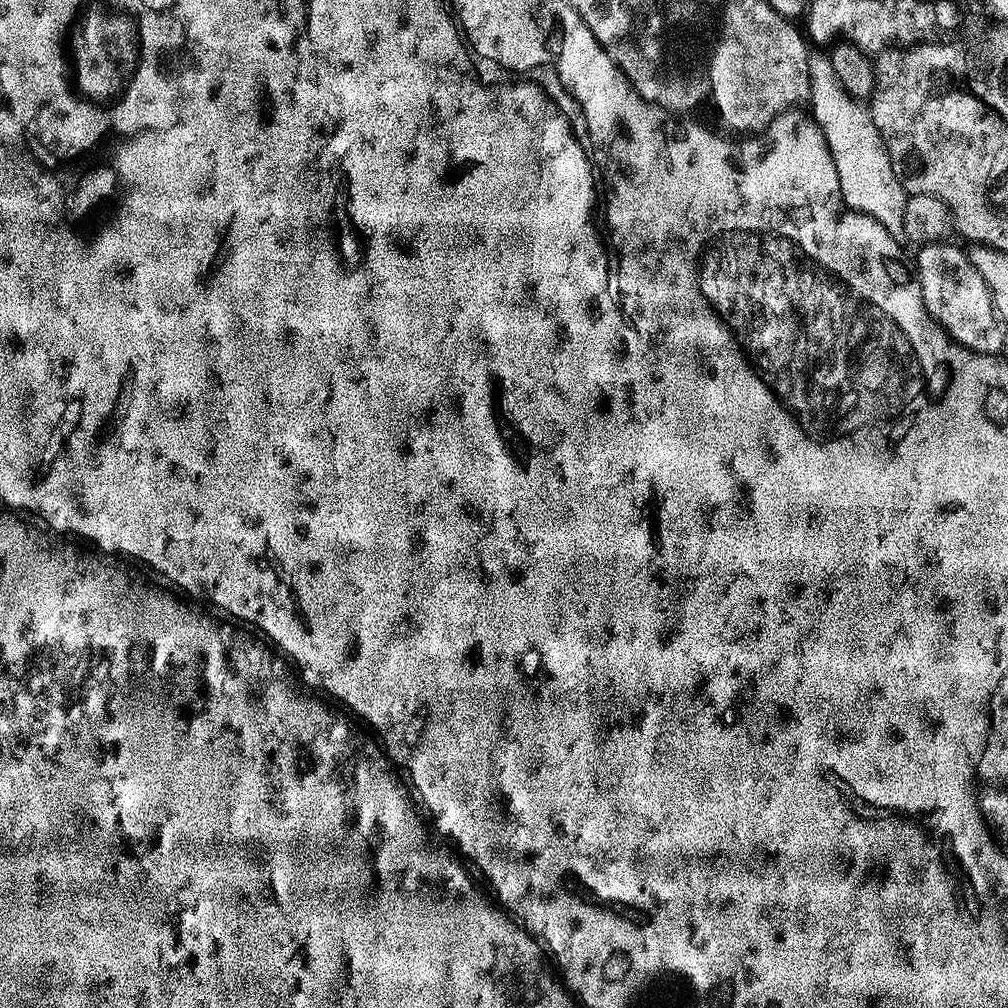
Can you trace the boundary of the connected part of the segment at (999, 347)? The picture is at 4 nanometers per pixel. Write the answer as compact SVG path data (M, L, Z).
M953 242L925 244L916 256L914 276L922 290L928 313L952 339L975 352L1003 353L1005 321L996 312L982 274L974 270L967 251Z

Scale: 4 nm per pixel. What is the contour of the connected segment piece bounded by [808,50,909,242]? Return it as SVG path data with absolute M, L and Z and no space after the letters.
M816 50L809 55L808 69L810 70L810 84L812 95L810 97L811 113L817 124L820 125L820 132L826 138L830 158L834 158L834 170L838 170L838 182L842 190L844 207L852 209L853 212L861 212L874 222L886 226L893 242L900 242L905 239L904 235L904 207L908 201L909 193L904 191L902 182L890 162L890 154L874 126L871 113L865 108L865 105L853 96L838 82L838 74L834 74L831 55Z

